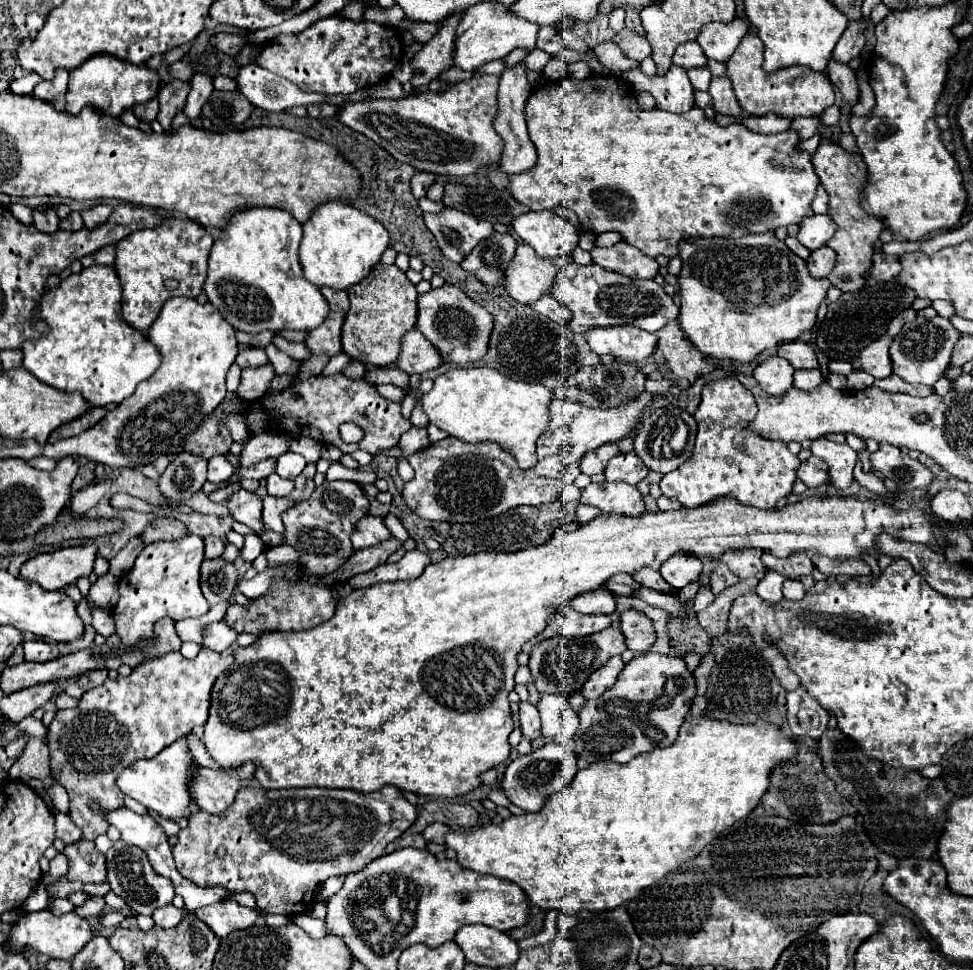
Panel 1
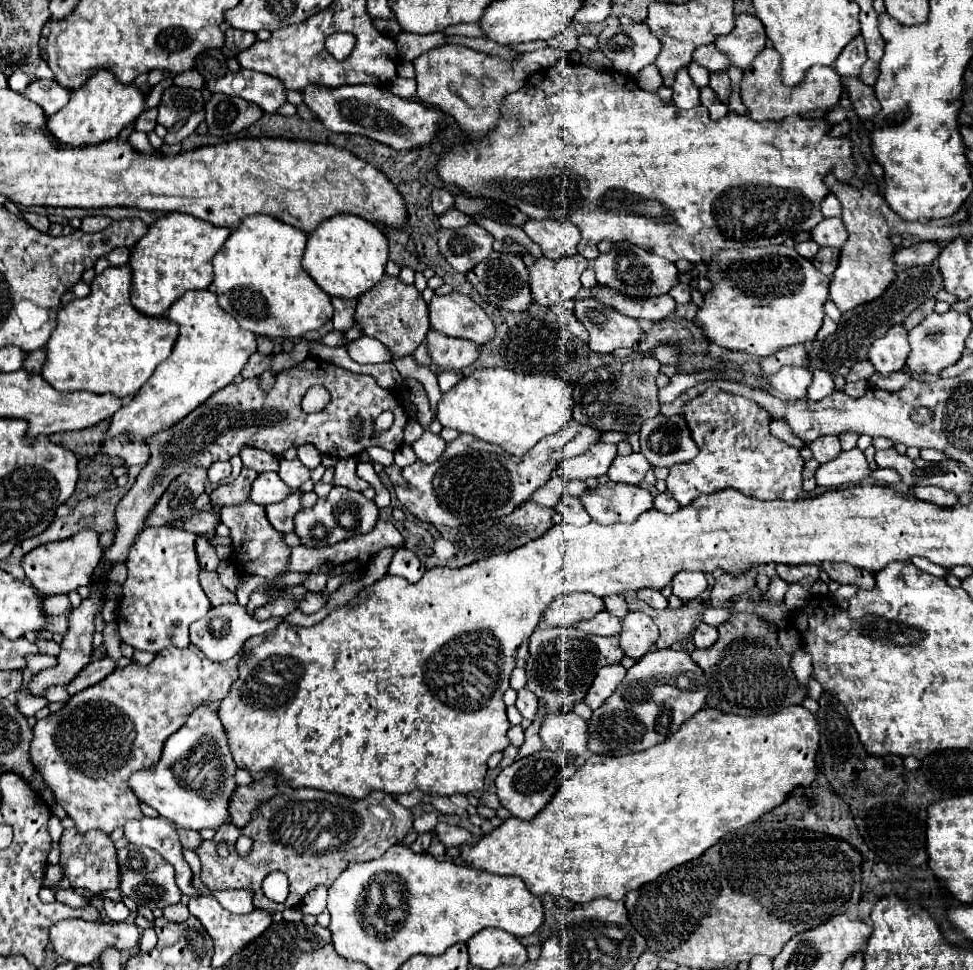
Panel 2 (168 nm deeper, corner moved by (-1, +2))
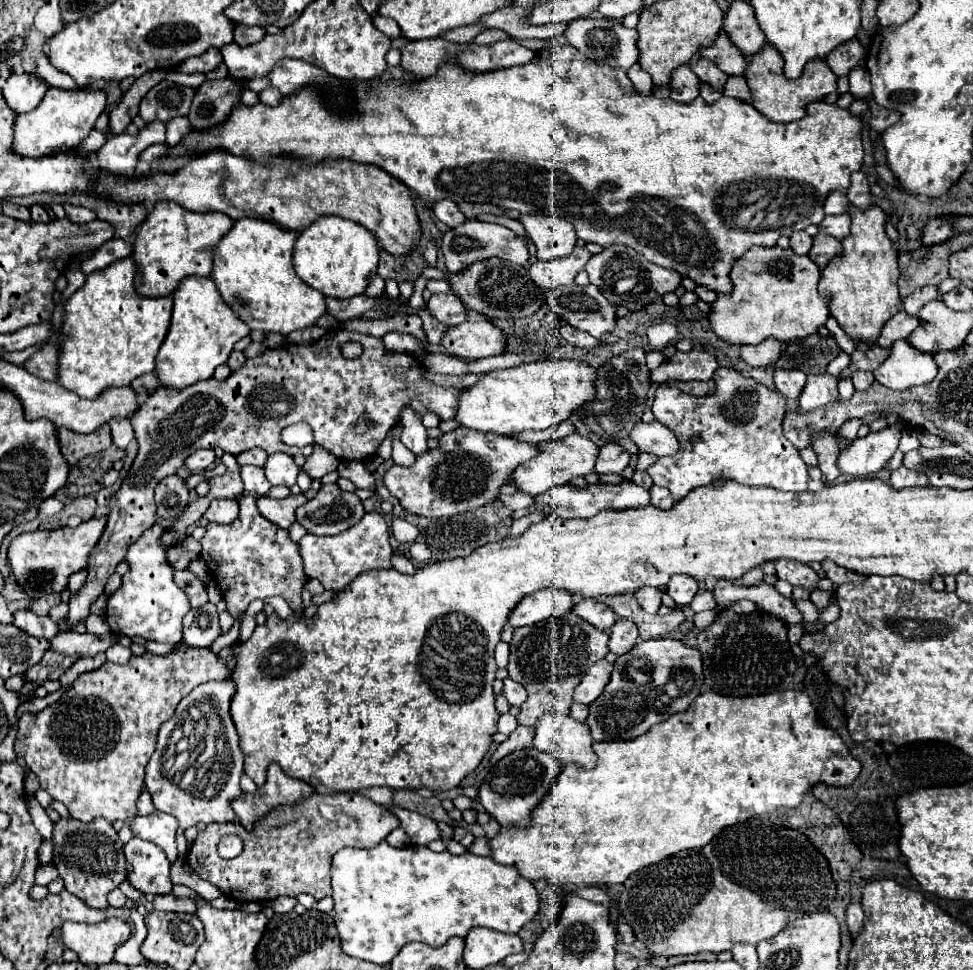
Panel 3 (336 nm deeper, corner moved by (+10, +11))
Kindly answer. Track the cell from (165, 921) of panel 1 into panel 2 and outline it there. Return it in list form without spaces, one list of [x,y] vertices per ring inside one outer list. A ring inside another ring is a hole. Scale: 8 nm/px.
[[[177,903],[177,905],[167,905],[167,907],[163,909],[163,917],[169,919],[169,921],[173,921],[173,923],[181,923],[181,921],[185,921],[185,919],[189,917],[189,911],[187,911],[187,907],[181,905],[181,903]]]

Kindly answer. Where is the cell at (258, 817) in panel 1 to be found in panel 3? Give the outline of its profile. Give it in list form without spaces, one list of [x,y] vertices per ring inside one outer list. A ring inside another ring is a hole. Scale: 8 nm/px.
[[[358,792],[348,794],[312,794],[310,798],[296,802],[294,806],[280,806],[256,822],[254,830],[248,832],[244,826],[236,824],[208,824],[204,832],[192,842],[188,850],[190,868],[210,884],[218,886],[228,898],[244,902],[274,900],[278,896],[298,896],[302,892],[312,894],[316,900],[332,894],[330,886],[330,866],[332,858],[340,848],[372,848],[382,842],[394,828],[398,828],[398,818],[386,808],[374,804]],[[328,798],[342,798],[342,810],[338,820],[330,822],[320,814],[320,804]],[[302,830],[314,832],[314,838],[302,840],[298,834]],[[224,834],[236,834],[244,842],[242,854],[232,860],[218,856],[216,846]]]

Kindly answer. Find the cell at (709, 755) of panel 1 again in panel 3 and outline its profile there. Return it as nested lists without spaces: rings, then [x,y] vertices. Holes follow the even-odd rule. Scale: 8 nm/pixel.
[[[782,690],[776,694],[762,694],[762,696],[752,696],[752,698],[728,698],[716,692],[704,692],[700,694],[700,698],[696,698],[696,702],[692,702],[692,706],[686,712],[672,714],[672,718],[652,726],[652,730],[648,730],[640,738],[634,738],[628,742],[594,742],[594,752],[598,754],[596,768],[580,770],[576,764],[568,764],[562,768],[552,792],[532,812],[532,824],[528,828],[500,828],[498,836],[490,840],[492,858],[498,864],[514,866],[520,872],[520,876],[526,880],[548,880],[558,886],[562,884],[622,884],[632,872],[648,864],[656,864],[682,850],[706,846],[726,826],[744,822],[756,814],[770,814],[778,810],[780,806],[796,808],[802,802],[802,796],[818,782],[826,786],[850,786],[860,774],[860,762],[848,752],[842,738],[834,730],[824,728],[820,720],[816,718],[816,708],[812,706],[806,690]]]

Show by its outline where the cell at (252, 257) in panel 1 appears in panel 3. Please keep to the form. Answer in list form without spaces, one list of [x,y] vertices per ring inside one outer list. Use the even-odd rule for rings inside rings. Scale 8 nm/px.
[[[240,218],[214,250],[212,280],[224,302],[252,330],[288,336],[294,330],[314,326],[326,312],[324,294],[304,284],[292,268],[292,248],[298,234],[258,218]]]

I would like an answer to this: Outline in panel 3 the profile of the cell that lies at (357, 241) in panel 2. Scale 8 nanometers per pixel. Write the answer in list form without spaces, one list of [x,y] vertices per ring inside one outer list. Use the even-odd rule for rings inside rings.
[[[322,216],[300,232],[294,244],[294,270],[314,290],[332,298],[354,298],[364,294],[376,276],[380,246],[360,224],[340,216]]]

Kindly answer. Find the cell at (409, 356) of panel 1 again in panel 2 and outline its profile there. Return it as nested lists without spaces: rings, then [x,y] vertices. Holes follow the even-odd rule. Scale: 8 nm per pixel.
[[[429,331],[425,337],[429,357],[443,369],[461,369],[471,365],[479,357],[479,347],[465,339],[453,339],[437,331]]]

